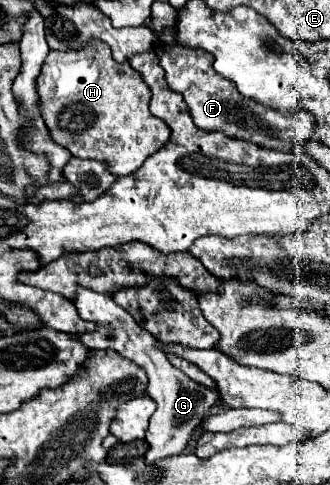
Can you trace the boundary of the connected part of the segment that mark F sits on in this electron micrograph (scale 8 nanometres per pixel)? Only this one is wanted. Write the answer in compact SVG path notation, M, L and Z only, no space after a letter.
M166 44L158 46L156 52L160 56L160 66L164 68L168 88L172 92L182 94L188 112L200 130L222 132L230 138L254 142L256 146L280 152L302 152L300 146L312 140L314 118L310 118L310 114L306 112L278 114L278 110L270 110L260 102L250 102L248 98L242 98L242 94L234 90L234 84L230 80L214 72L212 68L214 56L210 52L200 48L190 50L188 46L166 46Z

